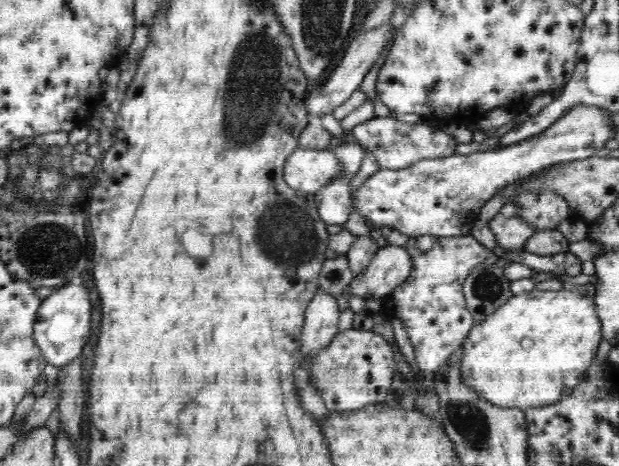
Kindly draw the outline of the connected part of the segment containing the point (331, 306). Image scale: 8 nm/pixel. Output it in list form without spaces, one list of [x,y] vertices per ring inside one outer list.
[[[317,292],[314,294],[313,298],[308,302],[305,311],[305,320],[303,323],[303,330],[301,337],[301,352],[305,357],[312,357],[318,350],[324,349],[334,337],[336,332],[339,332],[337,327],[337,322],[339,322],[339,308],[337,307],[337,299],[331,294],[325,292]]]

